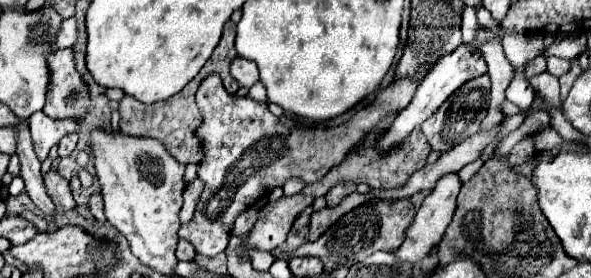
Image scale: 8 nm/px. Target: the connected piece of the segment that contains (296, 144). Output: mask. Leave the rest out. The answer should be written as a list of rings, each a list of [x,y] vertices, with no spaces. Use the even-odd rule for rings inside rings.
[[[207,75],[195,95],[201,109],[203,123],[197,129],[197,137],[203,145],[203,161],[199,163],[199,179],[203,181],[203,193],[189,223],[183,223],[179,237],[187,239],[197,253],[213,257],[225,251],[229,233],[239,213],[253,207],[265,193],[285,185],[289,179],[301,179],[303,183],[315,183],[323,175],[339,165],[351,147],[355,147],[365,135],[355,135],[343,127],[317,127],[307,125],[291,115],[275,117],[265,103],[255,99],[237,97],[225,91],[223,81],[217,75]]]

